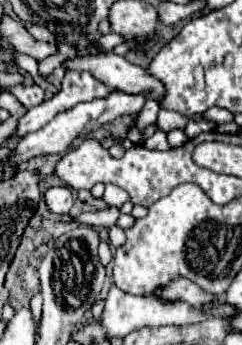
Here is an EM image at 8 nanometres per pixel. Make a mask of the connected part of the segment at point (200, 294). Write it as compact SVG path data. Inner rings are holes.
M175 279L167 287L155 291L157 297L167 299L167 301L187 301L197 309L205 309L205 303L215 299L211 293L203 291L199 285L195 285L189 279Z

